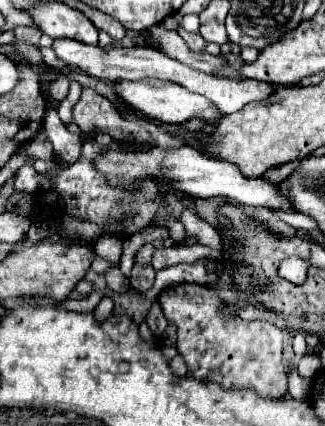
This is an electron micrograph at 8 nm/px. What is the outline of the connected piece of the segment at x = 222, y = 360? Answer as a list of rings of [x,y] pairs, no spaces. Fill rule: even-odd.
[[[177,284],[177,286],[169,286],[165,288],[161,294],[159,294],[159,304],[161,304],[161,310],[165,314],[165,318],[177,326],[177,352],[179,356],[185,360],[187,364],[187,376],[189,378],[195,378],[195,380],[201,380],[201,382],[215,382],[219,384],[221,388],[225,390],[253,390],[257,392],[261,398],[283,398],[285,392],[287,392],[287,374],[285,374],[285,368],[283,368],[283,362],[281,362],[281,352],[283,352],[283,332],[281,328],[277,328],[273,322],[247,322],[239,316],[225,316],[225,302],[217,296],[217,290],[211,288],[211,286],[201,286],[201,284]]]

